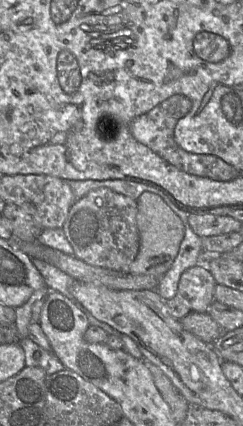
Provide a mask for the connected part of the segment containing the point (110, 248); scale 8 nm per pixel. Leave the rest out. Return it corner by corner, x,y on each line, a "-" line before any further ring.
108,188
95,189
78,199
69,210
62,227
67,240
74,249
74,256
95,267
129,273
130,265
135,260
140,246
137,211
136,200

